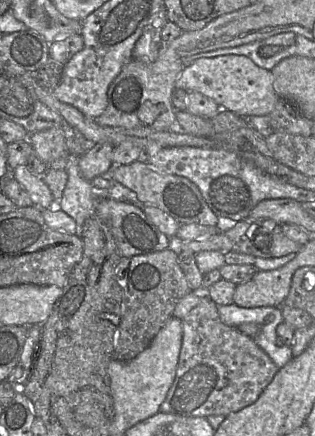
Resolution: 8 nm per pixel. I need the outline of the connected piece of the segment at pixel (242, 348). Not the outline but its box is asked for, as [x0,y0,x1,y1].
[160,293,279,417]

